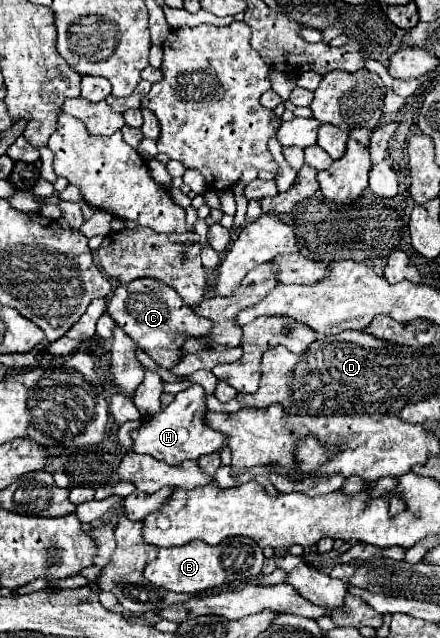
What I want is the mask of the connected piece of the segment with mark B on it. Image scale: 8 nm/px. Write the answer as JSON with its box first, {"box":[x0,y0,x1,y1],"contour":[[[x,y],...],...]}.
{"box":[143,537,263,593],"contour":[[[229,537],[227,541],[221,541],[219,545],[205,545],[205,541],[191,541],[183,547],[169,547],[159,549],[157,559],[153,559],[143,575],[153,585],[163,587],[167,591],[175,593],[197,593],[205,591],[209,587],[217,587],[227,581],[245,579],[249,575],[259,575],[263,567],[263,551],[261,547],[247,537]]]}

